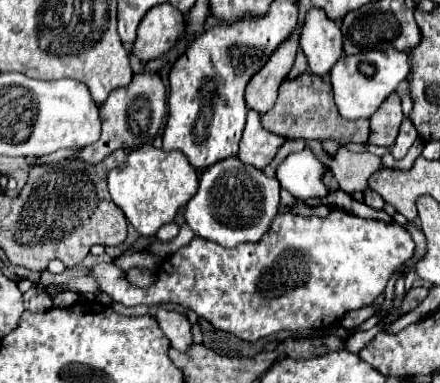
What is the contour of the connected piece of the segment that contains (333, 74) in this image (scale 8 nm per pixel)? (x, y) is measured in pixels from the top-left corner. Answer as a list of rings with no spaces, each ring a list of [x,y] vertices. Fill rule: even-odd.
[[[399,49],[369,51],[363,55],[341,57],[329,71],[339,115],[343,115],[345,119],[369,119],[381,107],[385,97],[393,93],[401,81],[407,79],[407,75],[409,75],[409,57],[405,51]]]

